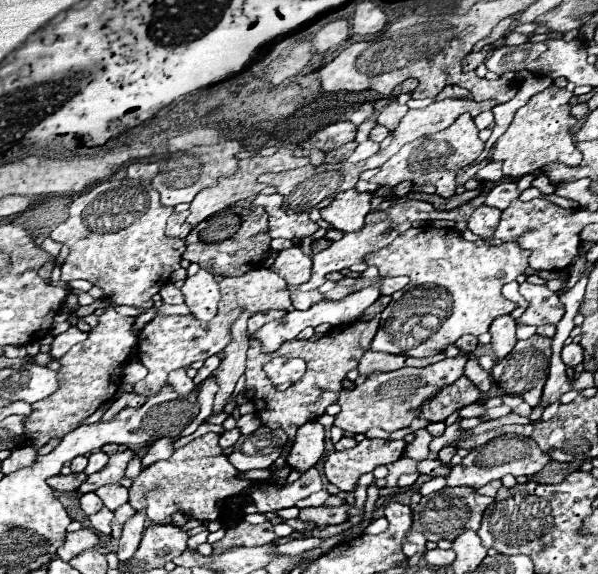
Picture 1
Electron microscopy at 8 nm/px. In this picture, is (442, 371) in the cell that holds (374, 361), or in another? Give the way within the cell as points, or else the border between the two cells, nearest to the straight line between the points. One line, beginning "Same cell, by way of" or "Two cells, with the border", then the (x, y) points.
Two cells, with the border (367, 377), (372, 375), (373, 372), (378, 371), (392, 372), (404, 367), (424, 368), (436, 364), (446, 357)

